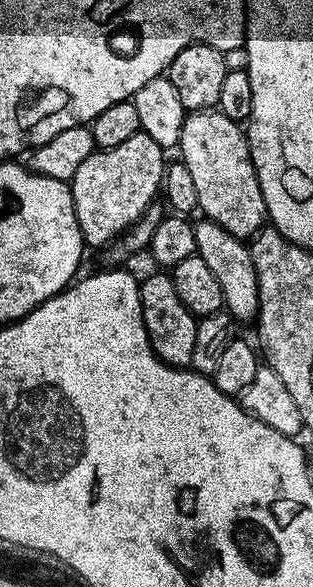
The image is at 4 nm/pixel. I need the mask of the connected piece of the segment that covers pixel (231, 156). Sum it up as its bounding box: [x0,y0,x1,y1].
[177,110,267,241]

